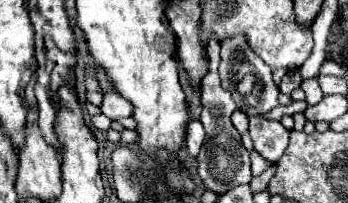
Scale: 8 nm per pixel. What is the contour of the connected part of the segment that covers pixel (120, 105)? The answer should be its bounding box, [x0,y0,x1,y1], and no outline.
[101,93,133,119]

